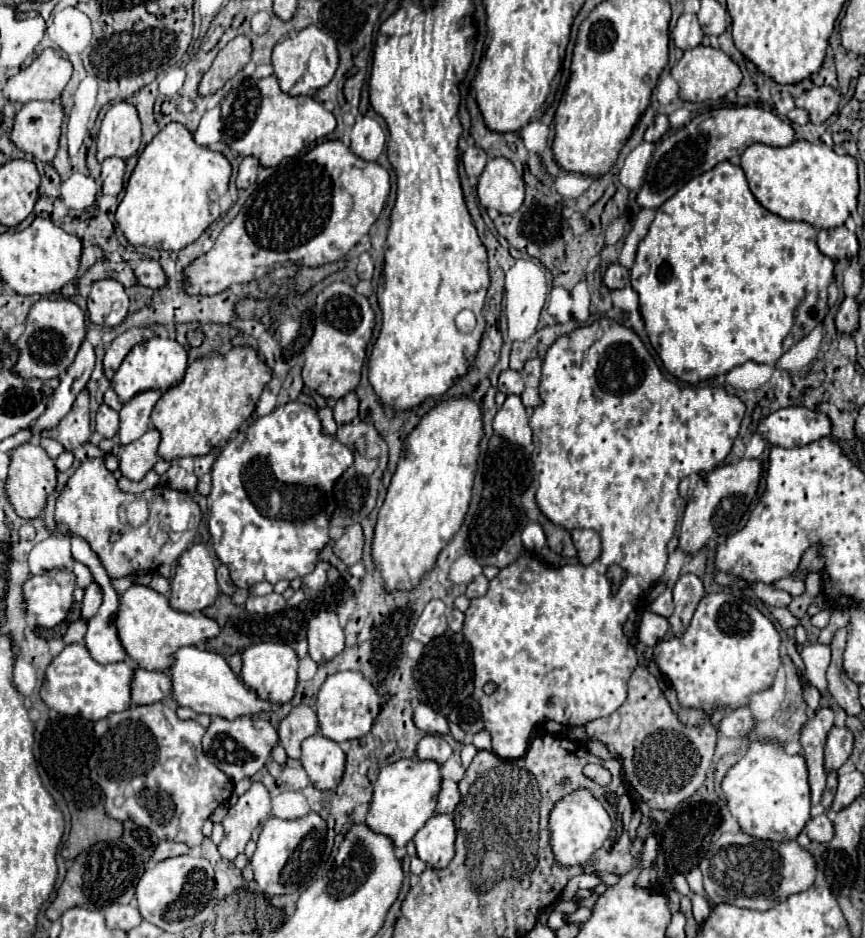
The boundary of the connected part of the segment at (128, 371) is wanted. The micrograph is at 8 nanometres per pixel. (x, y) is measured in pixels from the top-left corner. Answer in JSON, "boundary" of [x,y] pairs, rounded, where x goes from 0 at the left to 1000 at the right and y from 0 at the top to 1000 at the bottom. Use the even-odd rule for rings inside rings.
{"boundary":[[[178,359],[176,364],[169,364],[166,368],[157,368],[148,381],[141,385],[139,393],[134,396],[129,404],[129,415],[134,417],[139,430],[148,430],[153,423],[166,417],[194,417],[203,413],[215,398],[215,372],[206,364]]]}

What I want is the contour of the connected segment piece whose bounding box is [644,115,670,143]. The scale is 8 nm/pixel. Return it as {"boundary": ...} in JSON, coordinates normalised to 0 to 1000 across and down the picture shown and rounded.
{"boundary":[[[761,123],[758,127],[756,127],[756,131],[749,135],[749,140],[747,140],[747,144],[745,144],[745,150],[749,150],[749,152],[758,152],[770,140],[772,140],[772,125],[770,123]]]}

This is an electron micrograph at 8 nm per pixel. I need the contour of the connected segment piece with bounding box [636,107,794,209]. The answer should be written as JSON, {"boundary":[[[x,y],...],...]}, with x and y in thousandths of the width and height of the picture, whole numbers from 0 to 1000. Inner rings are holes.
{"boundary":[[[835,114],[823,116],[814,123],[802,125],[795,133],[782,142],[770,144],[756,159],[747,193],[735,210],[735,216],[742,223],[761,223],[772,210],[793,197],[793,191],[800,191],[809,184],[821,182],[828,174],[839,172],[849,165],[858,165],[869,152],[883,152],[890,157],[909,157],[918,150],[918,138],[913,131],[899,127],[892,118],[881,114]]]}

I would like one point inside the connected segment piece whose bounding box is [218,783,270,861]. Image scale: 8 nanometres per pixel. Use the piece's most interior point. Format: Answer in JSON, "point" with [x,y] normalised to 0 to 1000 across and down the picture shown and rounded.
{"point":[281,871]}

